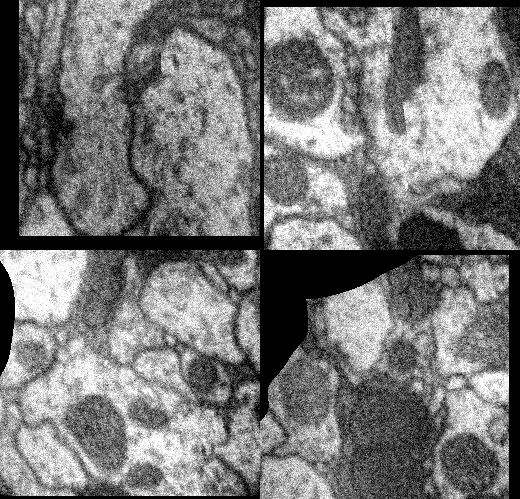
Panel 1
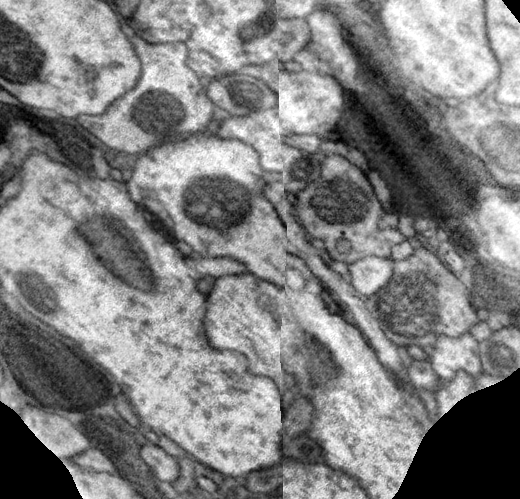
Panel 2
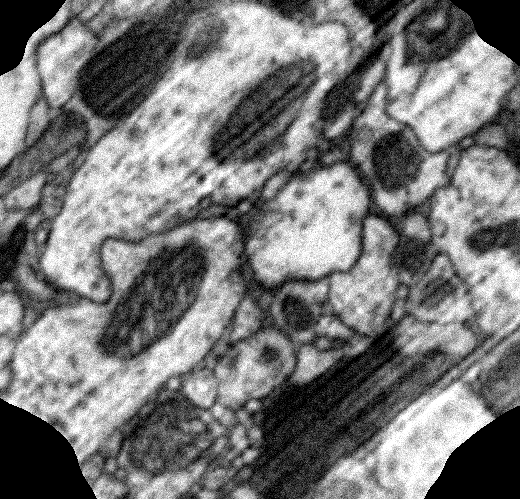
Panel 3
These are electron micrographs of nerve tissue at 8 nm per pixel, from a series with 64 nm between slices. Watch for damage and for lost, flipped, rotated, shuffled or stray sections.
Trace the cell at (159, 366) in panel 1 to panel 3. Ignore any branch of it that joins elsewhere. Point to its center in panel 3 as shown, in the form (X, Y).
(441, 295)

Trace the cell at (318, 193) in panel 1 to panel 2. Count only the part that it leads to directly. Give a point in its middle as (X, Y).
(169, 99)

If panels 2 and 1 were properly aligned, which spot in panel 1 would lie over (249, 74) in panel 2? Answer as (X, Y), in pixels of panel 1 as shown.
(187, 390)

